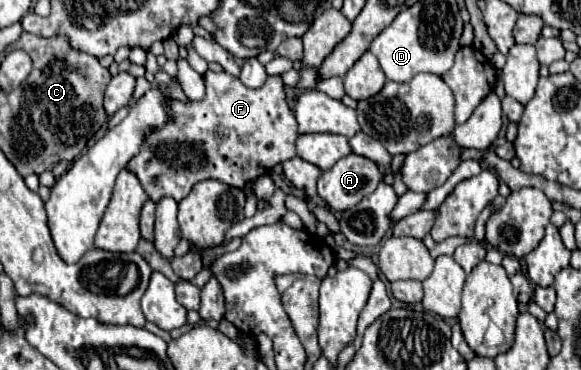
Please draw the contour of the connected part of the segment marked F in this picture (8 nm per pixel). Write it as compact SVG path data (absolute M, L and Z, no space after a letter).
M207 71L205 73L205 87L207 87L207 93L205 93L203 101L197 101L197 103L173 101L171 103L171 115L173 115L171 125L151 133L145 139L147 141L145 157L143 157L143 147L141 147L141 153L135 155L127 165L127 169L131 169L139 177L145 193L153 201L159 201L159 197L165 197L165 195L175 197L179 201L181 197L187 195L187 189L179 187L173 181L175 171L185 171L189 177L189 185L195 185L203 179L219 179L227 185L235 185L235 187L243 189L247 195L253 195L245 187L249 181L257 179L263 173L269 173L277 163L285 163L287 159L293 159L297 155L295 153L295 139L299 135L297 121L295 121L295 115L285 101L281 77L277 77L277 75L267 77L263 87L249 89L237 77L233 77L225 71L223 73Z

